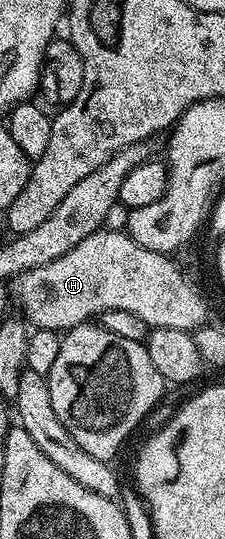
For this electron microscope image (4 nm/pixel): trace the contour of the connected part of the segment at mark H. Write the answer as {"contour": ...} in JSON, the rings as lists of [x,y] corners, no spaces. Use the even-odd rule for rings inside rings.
{"contour":[[[102,230],[83,238],[79,246],[67,250],[59,258],[38,268],[32,268],[20,277],[21,304],[25,307],[24,317],[34,329],[46,328],[52,332],[64,333],[77,324],[84,324],[100,317],[107,310],[127,310],[155,328],[196,329],[204,325],[205,300],[193,289],[190,277],[177,267],[166,253],[147,250],[139,246],[125,232]]]}

